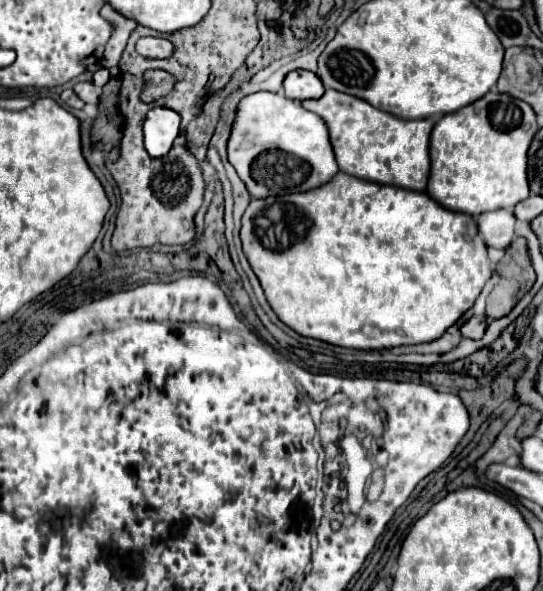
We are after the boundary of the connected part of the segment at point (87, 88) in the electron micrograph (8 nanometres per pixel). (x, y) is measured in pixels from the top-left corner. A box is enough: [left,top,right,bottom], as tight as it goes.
[74,81,100,103]

